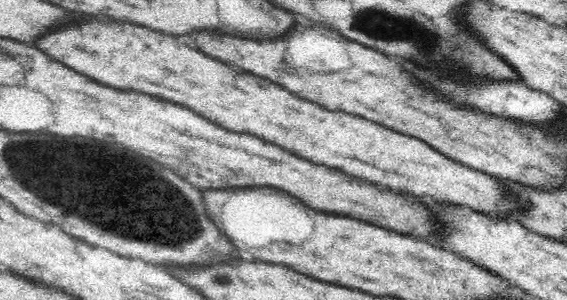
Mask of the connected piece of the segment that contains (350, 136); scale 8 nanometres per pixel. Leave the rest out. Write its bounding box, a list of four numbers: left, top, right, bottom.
[38,21,530,221]

